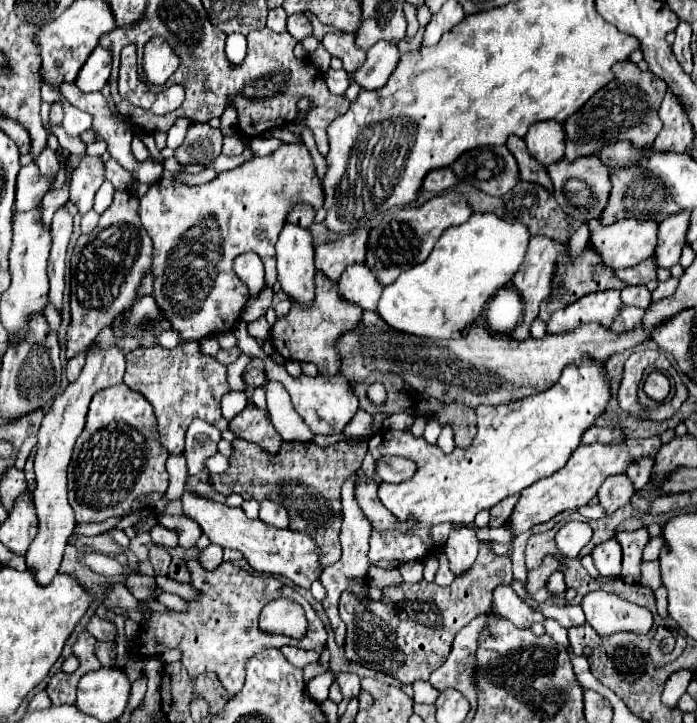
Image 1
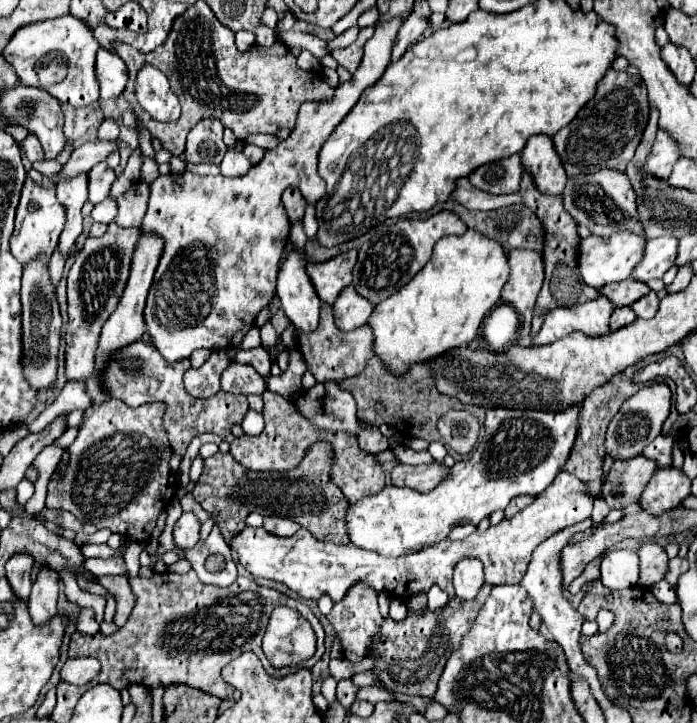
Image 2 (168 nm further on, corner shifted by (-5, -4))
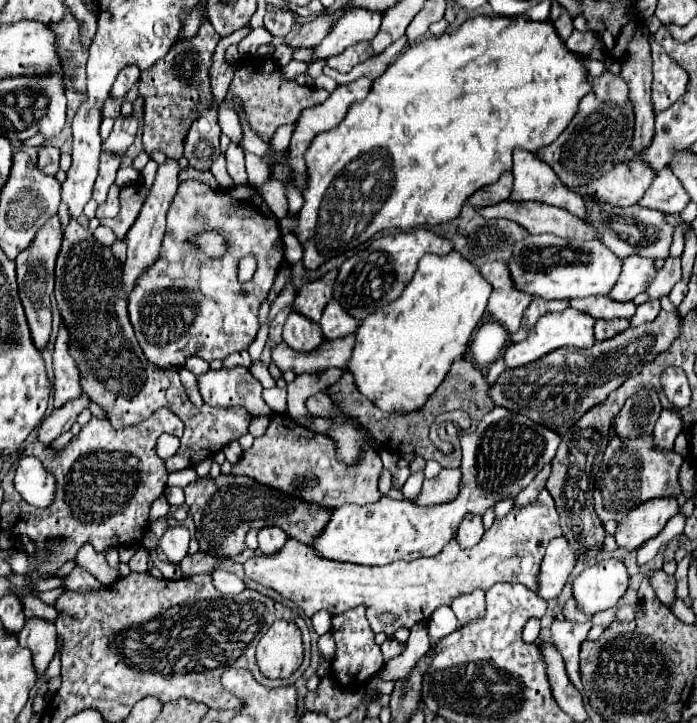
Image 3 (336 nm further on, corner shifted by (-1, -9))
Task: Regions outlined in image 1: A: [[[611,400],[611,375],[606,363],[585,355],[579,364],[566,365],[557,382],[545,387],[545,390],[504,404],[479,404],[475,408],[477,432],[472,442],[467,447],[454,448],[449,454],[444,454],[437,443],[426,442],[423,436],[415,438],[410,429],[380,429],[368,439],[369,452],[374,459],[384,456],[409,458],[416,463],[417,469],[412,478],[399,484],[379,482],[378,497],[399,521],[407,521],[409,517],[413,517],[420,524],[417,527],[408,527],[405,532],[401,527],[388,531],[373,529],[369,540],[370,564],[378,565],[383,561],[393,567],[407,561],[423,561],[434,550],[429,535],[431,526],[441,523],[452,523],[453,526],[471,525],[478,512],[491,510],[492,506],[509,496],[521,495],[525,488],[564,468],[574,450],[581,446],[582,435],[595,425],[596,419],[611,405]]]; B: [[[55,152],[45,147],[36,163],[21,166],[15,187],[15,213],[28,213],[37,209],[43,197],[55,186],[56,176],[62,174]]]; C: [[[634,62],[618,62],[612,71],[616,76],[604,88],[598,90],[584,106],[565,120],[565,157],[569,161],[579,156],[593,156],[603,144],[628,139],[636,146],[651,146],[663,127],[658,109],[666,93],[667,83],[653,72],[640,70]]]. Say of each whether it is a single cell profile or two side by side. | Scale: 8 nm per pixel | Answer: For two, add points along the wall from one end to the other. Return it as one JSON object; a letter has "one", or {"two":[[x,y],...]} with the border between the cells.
{"A":"one","B":{"two":[[36,164],[39,173],[47,180],[54,182]]},"C":"one"}

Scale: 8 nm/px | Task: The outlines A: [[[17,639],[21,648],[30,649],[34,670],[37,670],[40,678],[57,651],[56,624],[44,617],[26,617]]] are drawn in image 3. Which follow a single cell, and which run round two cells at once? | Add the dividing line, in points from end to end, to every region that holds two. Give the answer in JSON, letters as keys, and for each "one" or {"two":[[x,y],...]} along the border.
{"A":"one"}

